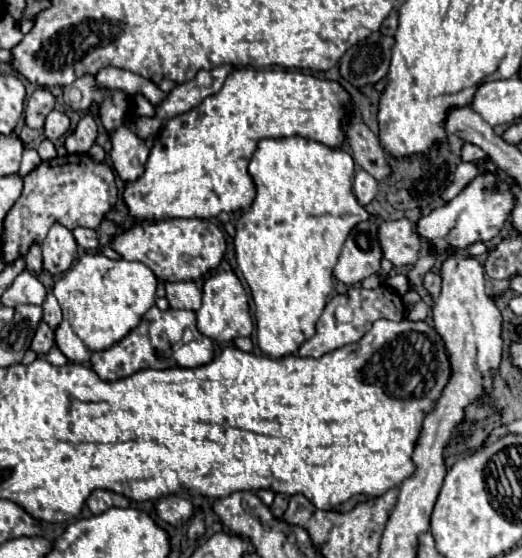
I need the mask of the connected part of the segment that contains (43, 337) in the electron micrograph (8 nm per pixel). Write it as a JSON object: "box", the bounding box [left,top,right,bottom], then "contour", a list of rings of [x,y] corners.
{"box":[32,321,54,357],"contour":[[[42,321],[42,323],[38,325],[38,329],[36,329],[34,339],[32,339],[32,351],[40,357],[40,355],[44,355],[52,345],[54,345],[54,331],[48,327],[48,323],[44,325],[44,321]]]}

